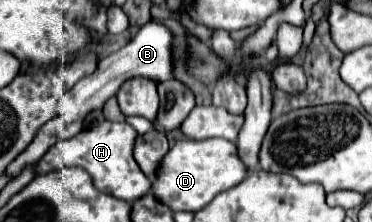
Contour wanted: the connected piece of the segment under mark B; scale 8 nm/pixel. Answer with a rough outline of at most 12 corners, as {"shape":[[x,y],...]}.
{"shape":[[146,22],[58,100],[84,120],[134,76],[174,78],[174,32]]}

